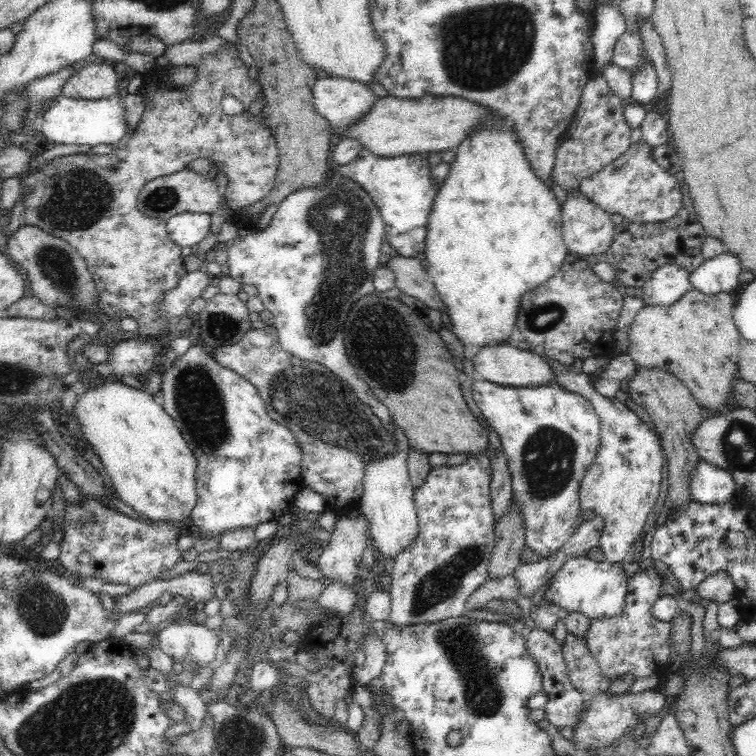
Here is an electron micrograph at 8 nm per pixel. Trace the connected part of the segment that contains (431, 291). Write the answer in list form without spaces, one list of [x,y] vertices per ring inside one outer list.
[[[397,254],[386,262],[388,270],[394,273],[397,290],[426,303],[430,309],[444,312],[445,307],[432,285],[429,274],[422,267],[422,261],[416,258],[404,258]]]

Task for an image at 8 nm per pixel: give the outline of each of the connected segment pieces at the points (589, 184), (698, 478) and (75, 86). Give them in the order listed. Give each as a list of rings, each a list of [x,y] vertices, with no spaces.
[[[642,140],[631,144],[611,165],[605,166],[594,176],[585,178],[578,191],[609,215],[622,214],[627,224],[657,223],[672,218],[680,212],[683,203],[681,181],[652,161],[650,148],[651,146]]]
[[[704,460],[699,462],[688,481],[691,497],[701,505],[723,505],[743,493],[729,472]]]
[[[88,62],[80,71],[68,78],[62,94],[75,100],[98,101],[116,94],[118,83],[112,63]]]

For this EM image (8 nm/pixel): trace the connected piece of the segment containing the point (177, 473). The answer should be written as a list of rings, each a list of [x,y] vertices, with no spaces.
[[[102,380],[100,385],[77,398],[75,415],[86,441],[90,442],[93,452],[110,476],[119,500],[151,521],[172,520],[184,523],[190,519],[192,509],[199,502],[195,487],[198,463],[190,445],[180,433],[179,426],[176,426],[174,419],[163,409],[158,399],[121,381]]]

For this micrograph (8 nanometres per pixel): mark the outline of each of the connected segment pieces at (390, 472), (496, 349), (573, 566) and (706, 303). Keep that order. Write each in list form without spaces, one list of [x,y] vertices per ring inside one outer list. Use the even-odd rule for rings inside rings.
[[[390,421],[397,451],[390,456],[369,462],[363,476],[363,495],[357,508],[366,519],[369,545],[374,545],[385,560],[395,558],[413,545],[419,533],[418,517],[414,506],[414,487],[408,477],[406,456],[408,456],[408,437],[403,430]]]
[[[511,345],[490,346],[482,348],[472,359],[478,377],[487,382],[505,387],[535,387],[540,385],[556,385],[556,373],[553,368],[536,353],[530,350],[519,350]]]
[[[588,553],[568,558],[556,570],[550,585],[542,595],[541,602],[548,605],[558,605],[567,613],[580,613],[590,619],[609,619],[623,613],[631,578],[621,566],[621,563],[594,561]]]
[[[694,288],[668,308],[644,306],[630,324],[627,353],[638,368],[668,372],[688,387],[700,407],[719,412],[739,379],[741,336],[733,322],[733,307],[730,294],[709,298]]]

